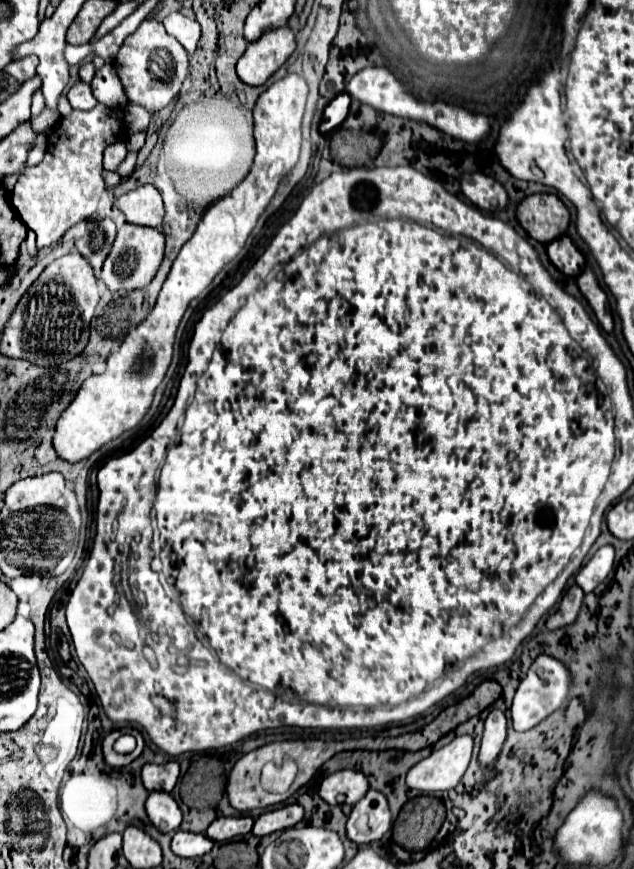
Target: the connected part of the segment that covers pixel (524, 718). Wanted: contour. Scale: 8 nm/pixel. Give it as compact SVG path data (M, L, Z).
M540 654L528 674L524 676L524 680L520 682L516 694L514 694L514 702L512 702L512 726L514 730L518 732L524 732L524 730L530 730L534 728L536 724L540 724L544 718L548 718L554 710L558 710L568 698L570 698L570 690L572 690L572 684L574 684L574 678L572 678L572 672L566 668L564 662L560 662L558 658L554 656L548 656L548 654Z

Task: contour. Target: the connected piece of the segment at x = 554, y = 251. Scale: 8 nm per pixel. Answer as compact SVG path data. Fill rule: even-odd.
M560 236L548 244L548 256L566 276L578 276L586 266L586 256L570 236Z

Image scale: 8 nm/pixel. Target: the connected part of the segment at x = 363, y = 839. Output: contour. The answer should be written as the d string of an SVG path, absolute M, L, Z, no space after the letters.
M368 790L360 802L350 812L348 818L348 838L356 844L368 844L380 840L392 824L392 816L388 810L388 800L378 790Z

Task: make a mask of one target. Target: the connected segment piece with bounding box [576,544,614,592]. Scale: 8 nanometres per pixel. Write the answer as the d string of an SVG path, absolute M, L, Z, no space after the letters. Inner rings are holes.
M602 546L578 572L576 576L576 584L584 590L584 592L592 592L600 582L606 580L606 576L610 574L614 564L614 546Z

